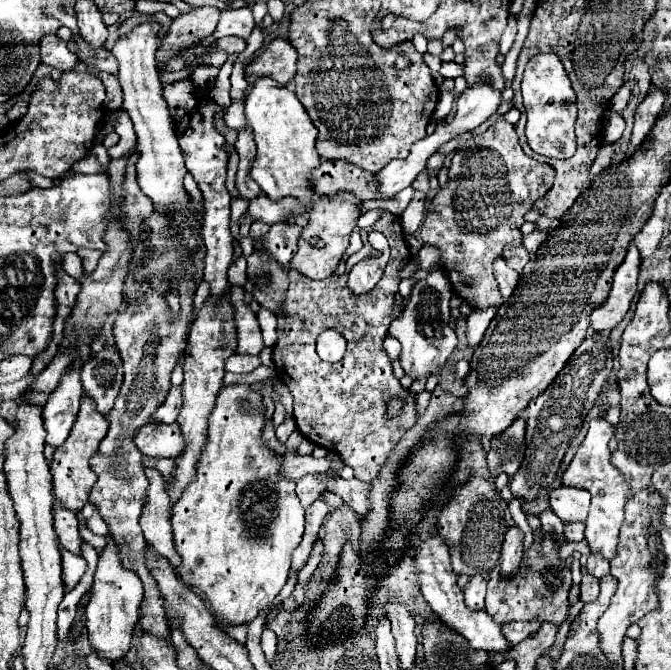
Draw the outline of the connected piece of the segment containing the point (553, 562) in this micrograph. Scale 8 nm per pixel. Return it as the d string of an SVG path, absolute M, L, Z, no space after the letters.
M534 532L534 542L526 550L520 570L514 576L504 578L500 574L500 564L490 570L484 610L494 618L494 622L506 624L512 620L540 620L560 626L568 620L568 592L572 586L572 576L570 564L558 556L558 548L558 540L552 534Z

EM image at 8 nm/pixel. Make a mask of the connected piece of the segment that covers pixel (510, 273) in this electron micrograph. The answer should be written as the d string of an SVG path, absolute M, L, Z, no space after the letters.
M498 258L494 262L494 274L496 274L496 280L498 280L498 286L500 286L500 294L504 300L508 300L508 296L514 292L516 288L516 282L518 282L518 272L508 268L506 260L504 258Z

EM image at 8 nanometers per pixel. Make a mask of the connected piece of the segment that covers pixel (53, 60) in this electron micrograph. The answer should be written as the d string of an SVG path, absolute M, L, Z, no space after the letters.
M46 36L42 38L42 46L40 46L40 54L42 54L42 62L58 68L62 72L70 72L76 68L76 64L80 62L76 54L72 54L66 48L66 42L62 42L58 36Z

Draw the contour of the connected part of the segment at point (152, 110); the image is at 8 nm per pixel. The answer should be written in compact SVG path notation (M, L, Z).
M150 20L142 22L128 34L120 36L112 52L120 64L118 80L124 92L122 108L128 112L138 136L138 152L140 152L140 158L136 162L138 186L152 200L156 208L172 212L172 210L184 210L184 206L188 204L188 192L184 190L184 176L188 170L184 166L184 156L178 146L178 136L174 134L174 124L168 112L168 104L162 98L160 74L154 66L154 54L158 50L158 32L160 32L158 22Z

